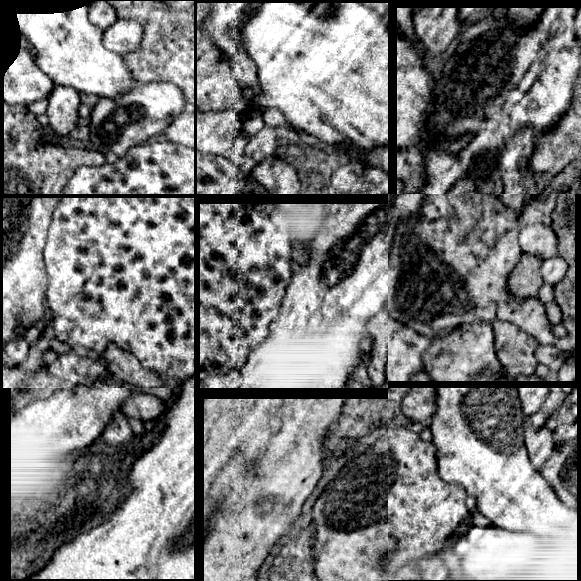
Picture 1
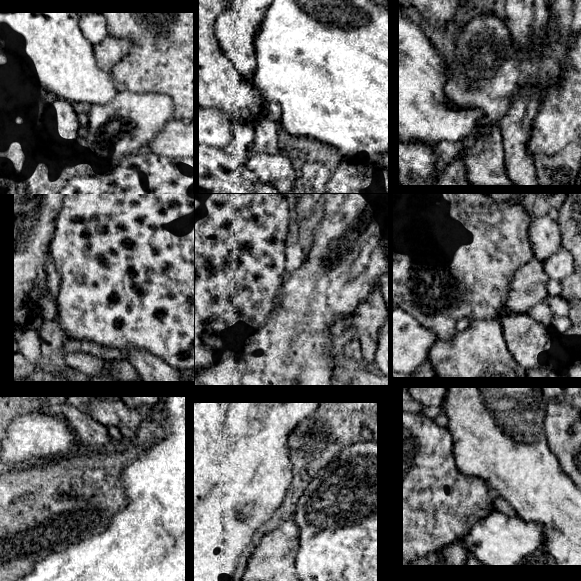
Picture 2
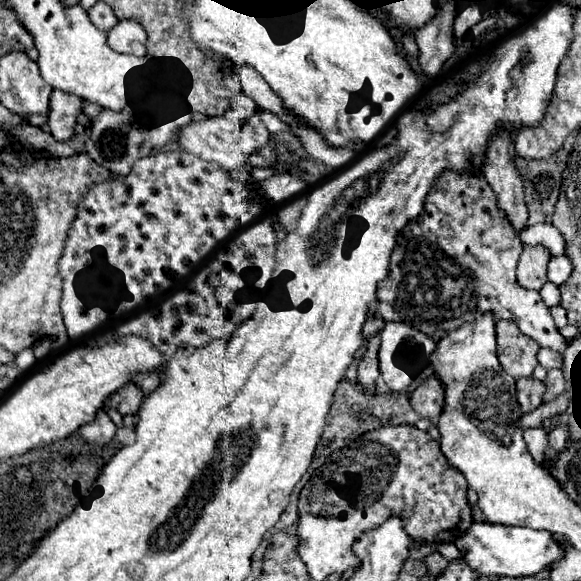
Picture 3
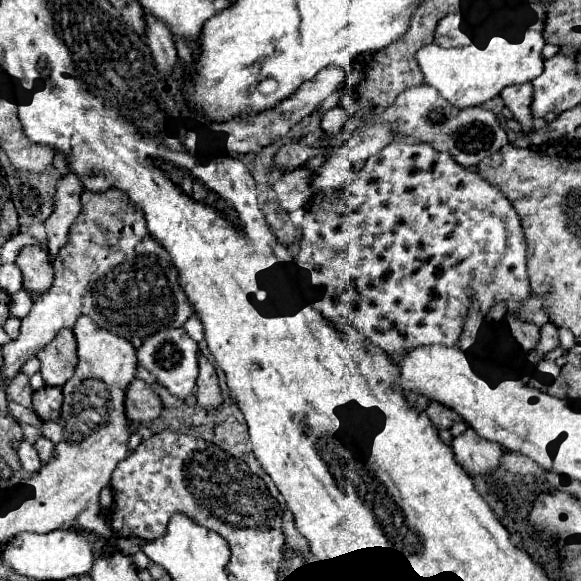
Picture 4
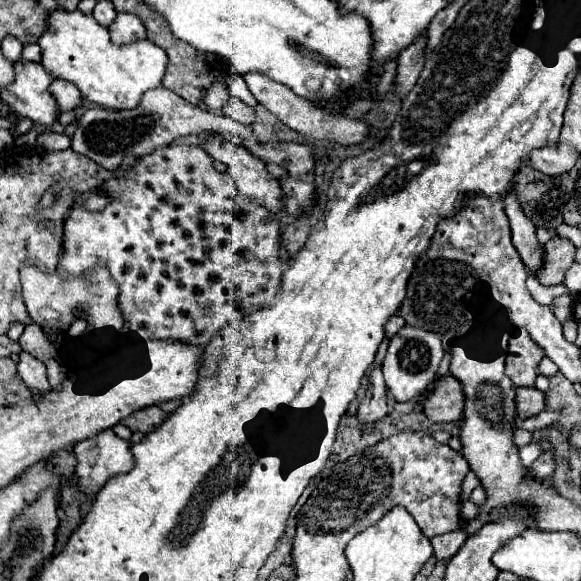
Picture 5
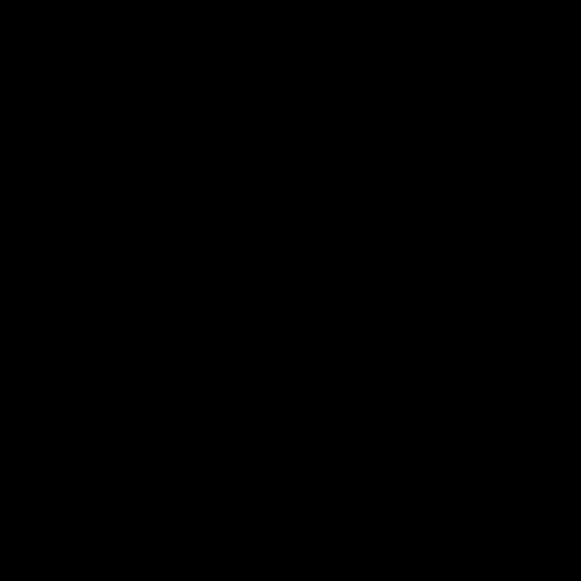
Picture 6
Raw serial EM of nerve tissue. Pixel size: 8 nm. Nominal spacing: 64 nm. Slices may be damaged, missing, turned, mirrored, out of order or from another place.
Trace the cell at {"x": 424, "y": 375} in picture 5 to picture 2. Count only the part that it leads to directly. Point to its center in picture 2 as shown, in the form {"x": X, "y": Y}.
{"x": 405, "y": 345}

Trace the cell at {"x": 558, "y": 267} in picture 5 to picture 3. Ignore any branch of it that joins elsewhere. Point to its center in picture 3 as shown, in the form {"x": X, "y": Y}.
{"x": 532, "y": 270}

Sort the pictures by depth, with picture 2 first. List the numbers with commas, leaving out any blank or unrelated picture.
2, 1, 3, 4, 5

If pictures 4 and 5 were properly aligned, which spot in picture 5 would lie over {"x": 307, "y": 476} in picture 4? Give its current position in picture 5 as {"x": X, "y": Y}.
{"x": 273, "y": 476}

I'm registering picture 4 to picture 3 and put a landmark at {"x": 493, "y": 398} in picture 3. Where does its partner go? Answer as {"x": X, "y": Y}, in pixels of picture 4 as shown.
{"x": 83, "y": 404}

